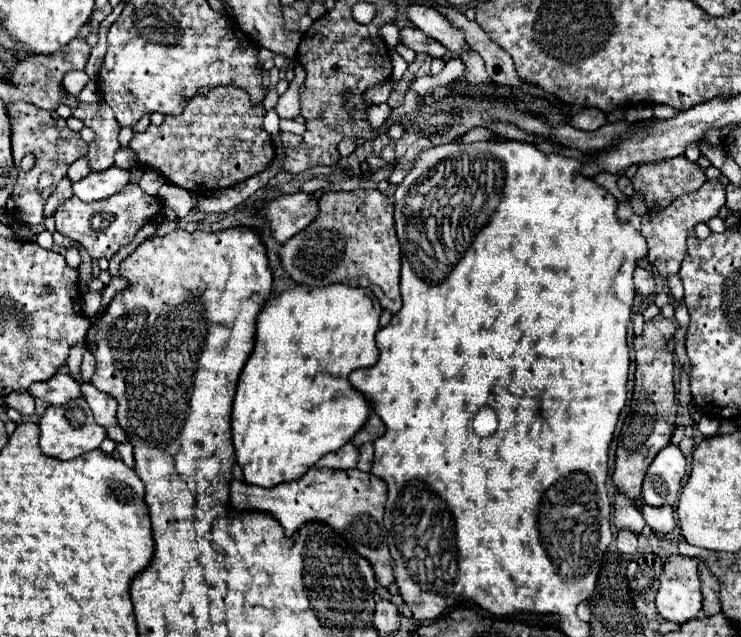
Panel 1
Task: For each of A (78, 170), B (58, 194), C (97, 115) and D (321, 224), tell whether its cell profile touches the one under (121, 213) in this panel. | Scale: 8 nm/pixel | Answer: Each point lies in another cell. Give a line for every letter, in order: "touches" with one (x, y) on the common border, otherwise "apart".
A: apart
B: touches (60, 204)
C: apart
D: apart

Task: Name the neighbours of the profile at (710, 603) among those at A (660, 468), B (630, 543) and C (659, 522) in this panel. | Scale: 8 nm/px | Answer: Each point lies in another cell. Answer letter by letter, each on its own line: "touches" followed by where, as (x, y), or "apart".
A: apart
B: apart
C: apart

